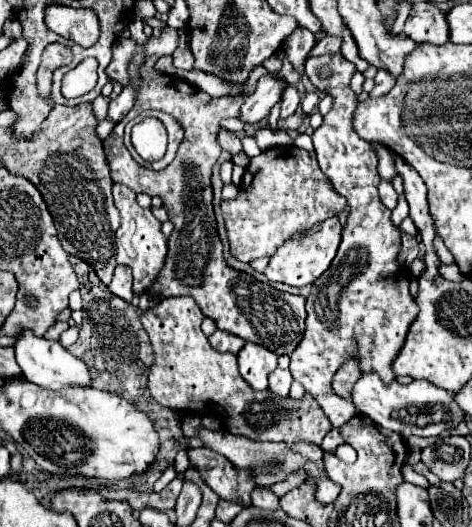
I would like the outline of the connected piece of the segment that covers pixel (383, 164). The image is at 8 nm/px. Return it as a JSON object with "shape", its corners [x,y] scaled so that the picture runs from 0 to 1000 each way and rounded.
{"shape":[[[788,271],[788,279],[792,279],[792,287],[797,287],[797,294],[801,294],[801,328],[805,328],[805,336],[814,340],[814,343],[826,343],[831,347],[831,340],[835,340],[835,332],[839,332],[839,324],[835,324],[835,306],[831,306],[831,294],[814,283],[814,279],[801,279],[801,275],[792,275]]]}

